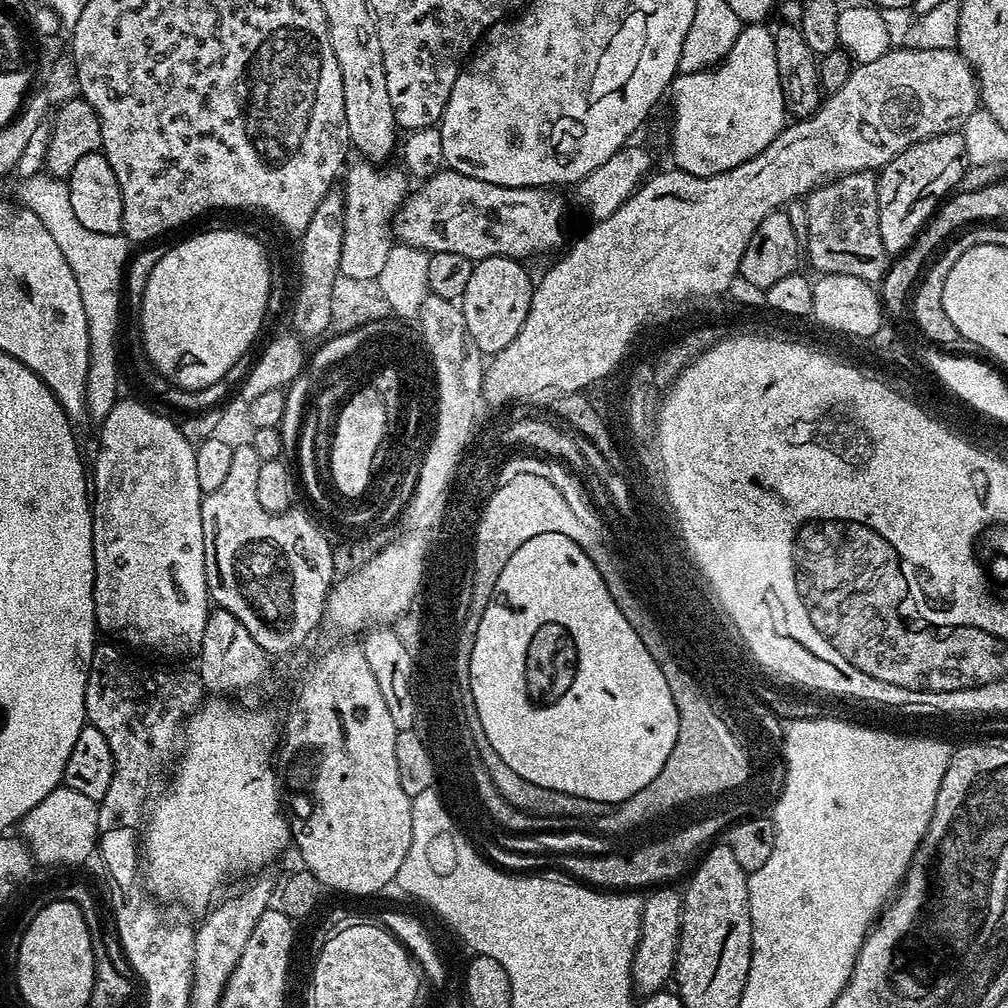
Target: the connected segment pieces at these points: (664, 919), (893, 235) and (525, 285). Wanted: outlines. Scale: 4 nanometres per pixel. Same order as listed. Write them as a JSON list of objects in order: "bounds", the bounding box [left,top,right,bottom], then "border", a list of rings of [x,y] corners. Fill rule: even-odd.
[{"bounds":[632,886,684,994],"border":[[[660,886],[648,894],[642,910],[638,946],[632,959],[632,983],[640,994],[661,991],[667,985],[664,983],[673,979],[680,945],[680,912],[684,909],[681,893],[675,892],[672,886]]]},{"bounds":[876,130,966,257],"border":[[[949,130],[940,136],[931,136],[911,144],[902,150],[902,154],[879,169],[876,181],[878,230],[882,234],[882,246],[886,246],[889,257],[899,256],[916,241],[917,234],[932,219],[945,197],[959,185],[966,169],[966,154],[961,133]]]},{"bounds":[462,256,534,354],"border":[[[495,256],[473,263],[462,307],[466,330],[482,354],[495,354],[510,346],[526,322],[534,280],[533,277],[528,277],[528,272],[522,265],[520,260],[511,260],[509,256]]]}]

